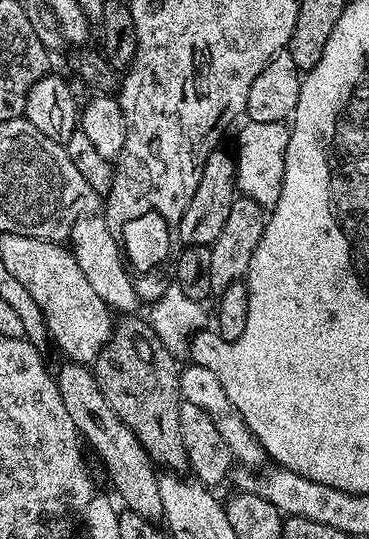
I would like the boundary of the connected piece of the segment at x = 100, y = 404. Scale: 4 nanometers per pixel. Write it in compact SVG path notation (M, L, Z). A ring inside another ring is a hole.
M69 359L61 363L63 365L56 369L60 399L64 399L64 408L68 410L68 415L72 415L72 423L78 428L85 444L89 448L91 445L98 452L115 491L122 496L122 501L126 504L123 506L131 513L144 515L144 519L161 522L163 518L159 474L154 473L154 461L138 441L138 436L123 423L116 411L112 411L112 407L108 407L108 399L104 399L104 391L100 391L100 383L96 383L93 368Z

